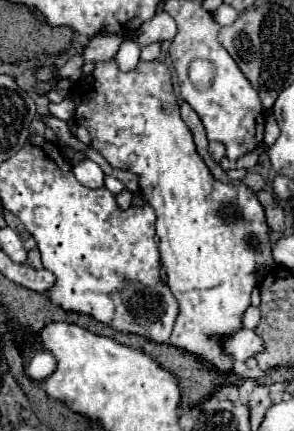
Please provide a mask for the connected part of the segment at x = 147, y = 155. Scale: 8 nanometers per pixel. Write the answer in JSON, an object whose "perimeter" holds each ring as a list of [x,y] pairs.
{"perimeter":[[[115,57],[109,59],[109,61],[99,61],[99,63],[95,63],[95,69],[93,69],[93,83],[85,85],[85,91],[75,91],[75,93],[83,97],[83,105],[79,105],[77,111],[75,111],[75,121],[77,121],[79,125],[83,125],[83,127],[89,131],[89,135],[91,135],[91,147],[93,147],[95,151],[99,151],[99,153],[107,159],[109,165],[113,165],[113,167],[117,167],[117,169],[135,173],[137,179],[139,179],[139,189],[141,189],[141,193],[145,195],[145,201],[147,201],[149,205],[153,205],[153,209],[155,209],[155,213],[157,213],[157,235],[159,235],[159,239],[161,239],[161,243],[159,243],[161,261],[163,261],[163,267],[165,267],[167,274],[167,285],[169,285],[173,297],[175,297],[177,303],[179,303],[179,315],[177,315],[175,329],[173,329],[173,333],[171,333],[171,341],[169,341],[169,343],[171,343],[171,345],[177,345],[179,349],[185,349],[185,351],[189,351],[189,353],[195,353],[197,357],[201,357],[201,359],[213,363],[217,369],[221,369],[221,371],[225,371],[225,373],[233,371],[233,367],[231,367],[227,355],[221,353],[219,339],[225,337],[225,335],[229,335],[229,333],[233,333],[233,331],[237,331],[237,329],[241,327],[241,317],[243,317],[245,309],[251,305],[251,299],[249,299],[249,297],[251,297],[251,291],[253,291],[253,287],[255,287],[255,283],[257,283],[259,269],[265,267],[265,265],[273,265],[273,259],[271,259],[271,243],[269,243],[269,227],[267,227],[267,223],[265,223],[265,211],[263,207],[261,207],[257,195],[253,193],[253,189],[251,189],[249,185],[243,185],[243,183],[241,183],[241,185],[231,185],[231,183],[223,183],[223,181],[215,181],[215,179],[213,179],[209,167],[205,165],[205,161],[201,159],[201,155],[199,155],[197,149],[195,149],[193,135],[191,135],[189,127],[187,127],[185,121],[181,119],[179,105],[177,105],[177,97],[175,97],[173,85],[171,85],[171,71],[169,71],[169,67],[167,67],[165,63],[161,63],[161,61],[139,61],[135,69],[123,73],[123,71],[117,67]]]}

